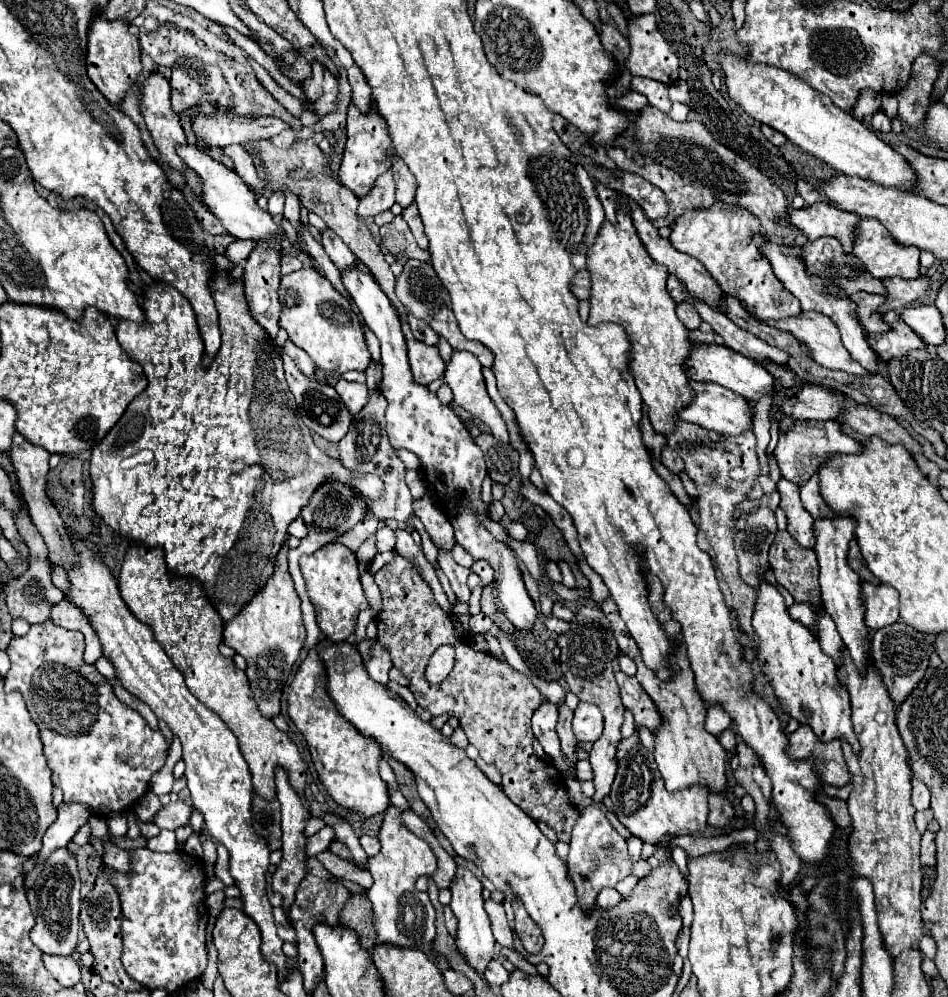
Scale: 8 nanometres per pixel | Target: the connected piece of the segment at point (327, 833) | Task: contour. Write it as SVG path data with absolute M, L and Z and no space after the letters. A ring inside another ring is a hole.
M325 826L323 830L319 830L317 834L313 834L307 844L305 844L305 854L307 856L317 856L319 852L327 850L329 844L335 840L335 830L331 826Z

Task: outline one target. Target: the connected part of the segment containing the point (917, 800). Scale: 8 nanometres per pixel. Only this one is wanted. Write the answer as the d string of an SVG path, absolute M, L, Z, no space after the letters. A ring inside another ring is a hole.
M913 778L911 784L913 784L913 806L917 810L927 810L929 808L929 800L931 800L929 788L921 780L917 780L917 778Z

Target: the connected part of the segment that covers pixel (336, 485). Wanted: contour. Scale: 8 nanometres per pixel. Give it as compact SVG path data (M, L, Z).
M329 480L325 484L321 484L321 488L317 488L317 492L313 492L313 496L309 498L309 502L301 508L301 518L309 530L309 534L305 538L301 538L301 544L295 550L289 550L289 574L295 582L295 590L301 598L301 610L303 610L303 622L305 622L305 630L307 630L307 640L305 646L311 648L317 644L319 640L319 626L315 622L315 612L313 612L313 604L307 596L307 586L303 582L303 576L299 572L299 556L305 552L315 552L319 548L323 548L329 542L335 542L343 532L347 532L349 528L353 528L357 522L361 522L365 516L369 514L369 506L365 504L365 500L347 484L339 482L339 480Z

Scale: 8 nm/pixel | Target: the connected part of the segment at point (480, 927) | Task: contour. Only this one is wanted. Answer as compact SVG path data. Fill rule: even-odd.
M457 868L457 880L451 884L451 892L453 892L453 900L451 900L451 910L457 916L457 948L461 952L461 956L465 958L465 962L485 980L485 968L489 964L489 960L495 954L495 938L491 934L491 924L487 918L487 912L483 908L483 886L481 882L467 870L467 868Z

